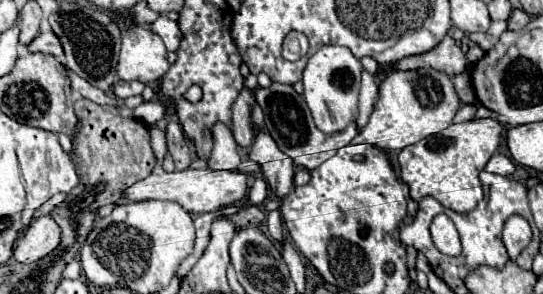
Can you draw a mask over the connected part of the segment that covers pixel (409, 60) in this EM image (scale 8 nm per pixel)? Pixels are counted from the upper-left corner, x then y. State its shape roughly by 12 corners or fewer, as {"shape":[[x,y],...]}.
{"shape":[[446,35],[434,49],[396,61],[392,71],[432,67],[452,77],[466,55]]}

